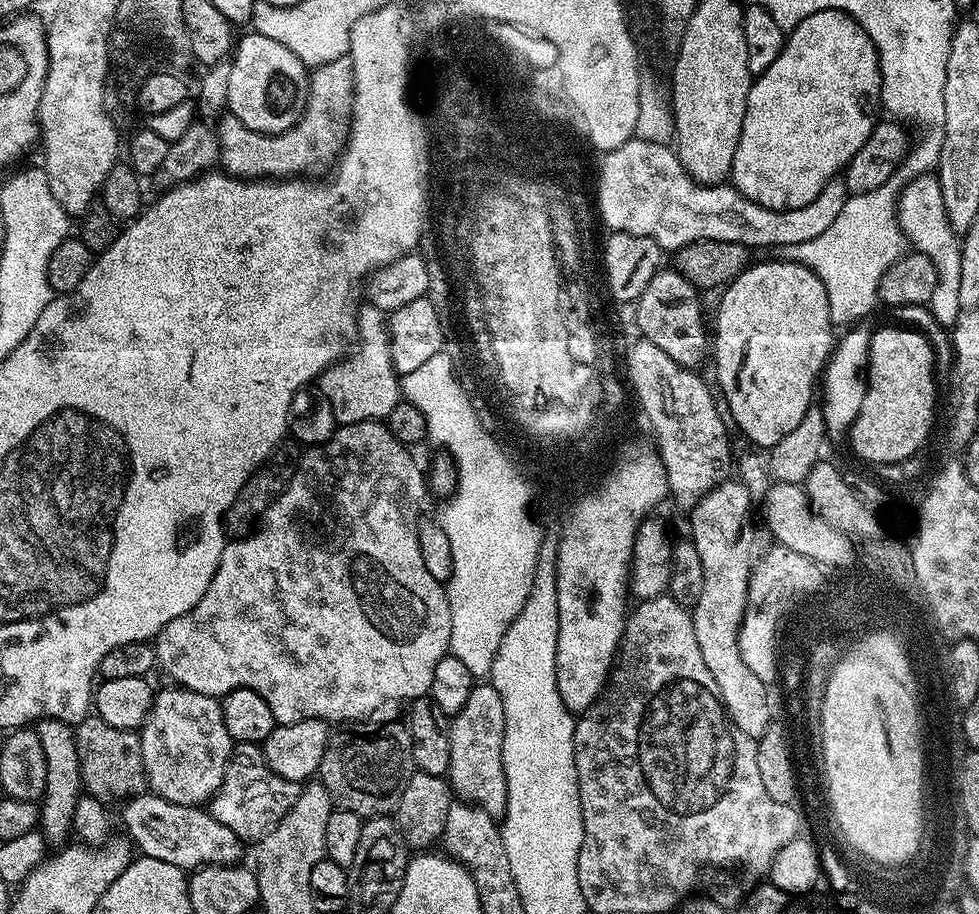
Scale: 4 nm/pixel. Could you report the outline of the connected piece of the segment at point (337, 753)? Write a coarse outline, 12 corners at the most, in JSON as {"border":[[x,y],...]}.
{"border":[[403,723],[333,731],[318,780],[337,809],[395,813],[413,771]]}

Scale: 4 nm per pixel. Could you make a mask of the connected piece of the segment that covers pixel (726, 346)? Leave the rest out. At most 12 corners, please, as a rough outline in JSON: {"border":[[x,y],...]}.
{"border":[[749,263],[720,294],[714,359],[736,428],[769,450],[833,353],[826,286]]}

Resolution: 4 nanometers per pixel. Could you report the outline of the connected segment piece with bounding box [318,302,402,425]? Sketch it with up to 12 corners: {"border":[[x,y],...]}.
{"border":[[361,303],[358,343],[319,376],[337,425],[402,403],[386,313]]}

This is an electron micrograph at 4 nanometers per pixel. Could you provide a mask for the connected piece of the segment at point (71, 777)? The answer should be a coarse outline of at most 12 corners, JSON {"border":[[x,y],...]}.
{"border":[[35,721],[46,750],[38,828],[49,845],[73,835],[82,795],[76,729]]}

